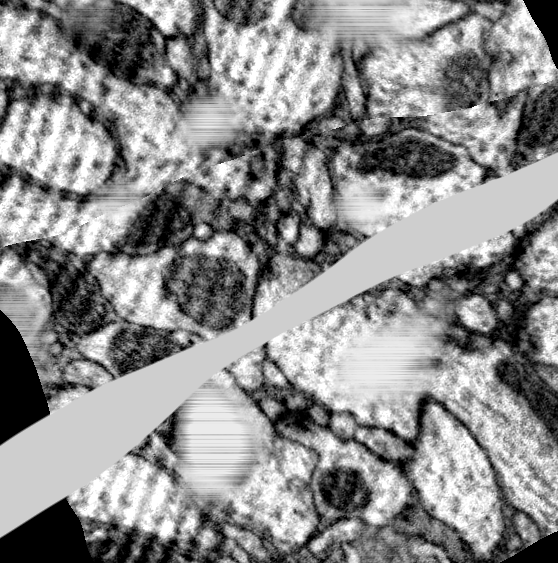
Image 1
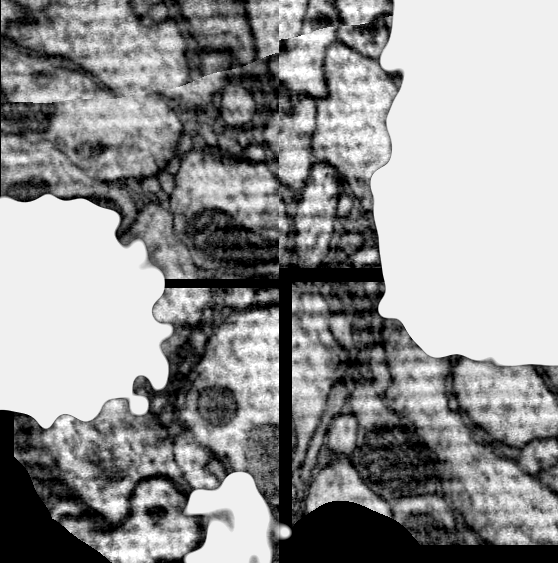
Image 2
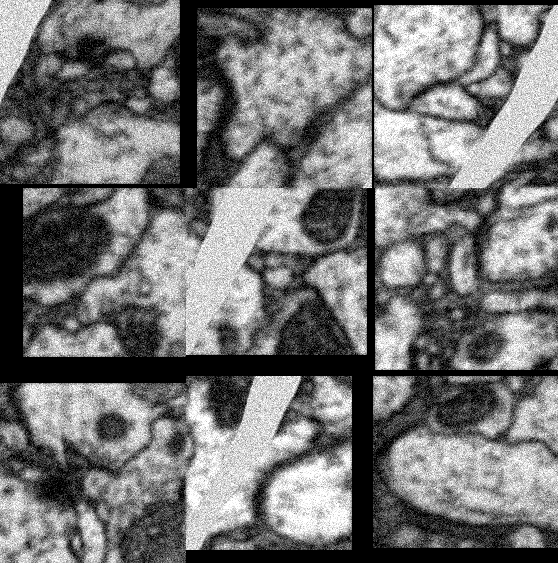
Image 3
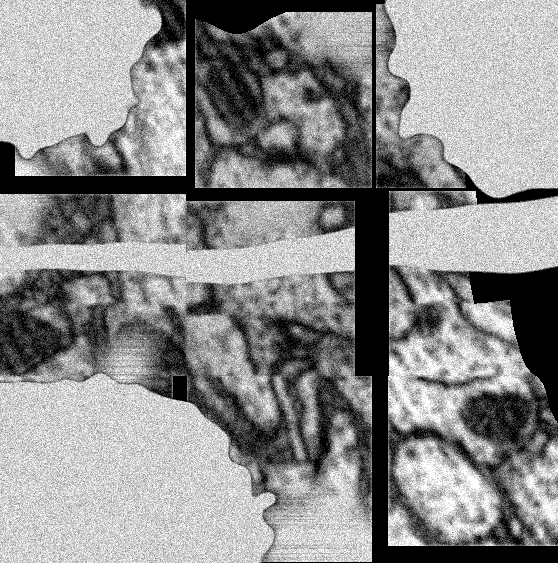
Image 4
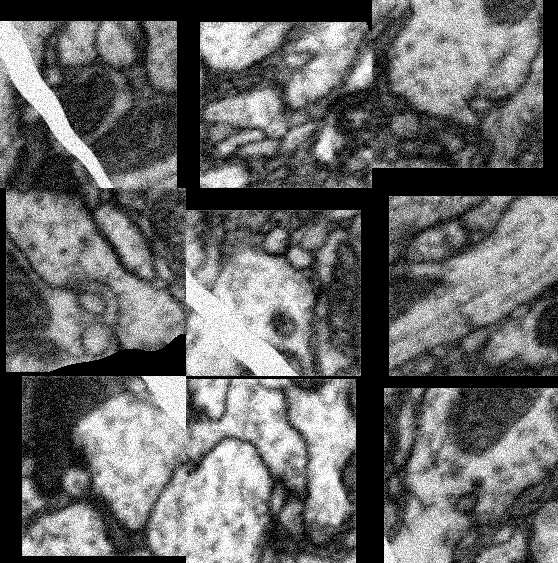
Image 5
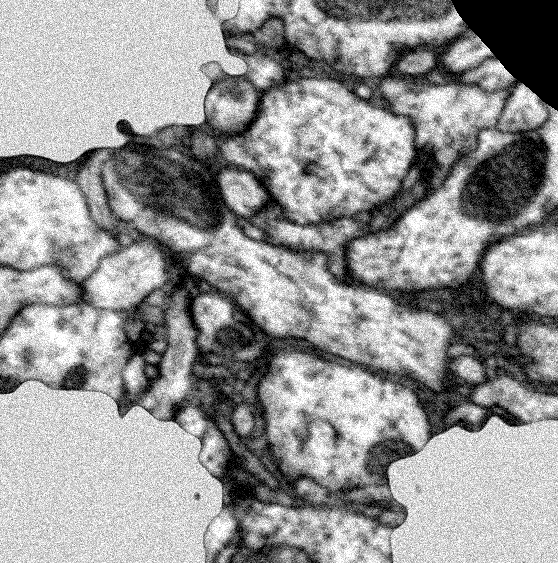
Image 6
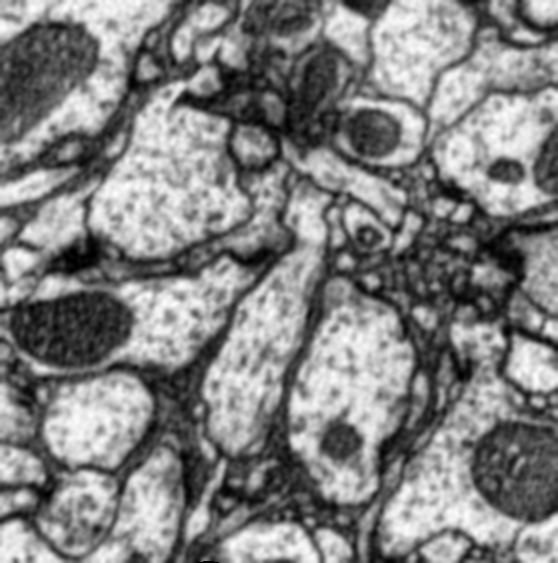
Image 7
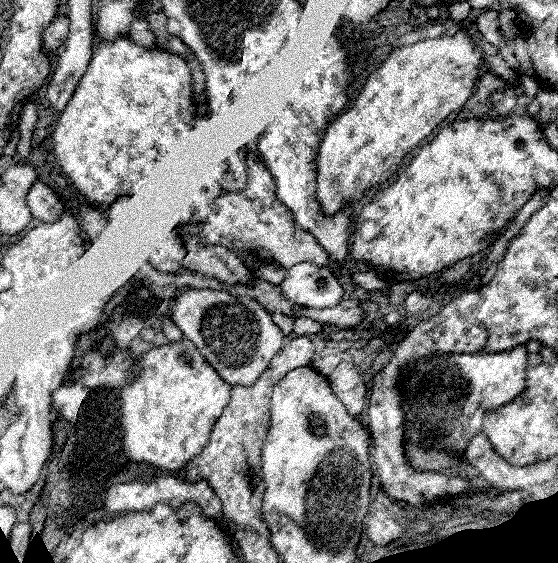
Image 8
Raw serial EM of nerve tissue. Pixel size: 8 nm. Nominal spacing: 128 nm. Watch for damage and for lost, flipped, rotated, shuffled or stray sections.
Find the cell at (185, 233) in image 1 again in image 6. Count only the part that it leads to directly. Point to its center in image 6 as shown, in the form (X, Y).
(511, 181)

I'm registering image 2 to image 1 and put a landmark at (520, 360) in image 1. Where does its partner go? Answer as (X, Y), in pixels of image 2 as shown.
(178, 56)

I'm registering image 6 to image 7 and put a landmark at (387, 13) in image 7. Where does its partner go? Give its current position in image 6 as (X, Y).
(56, 182)

